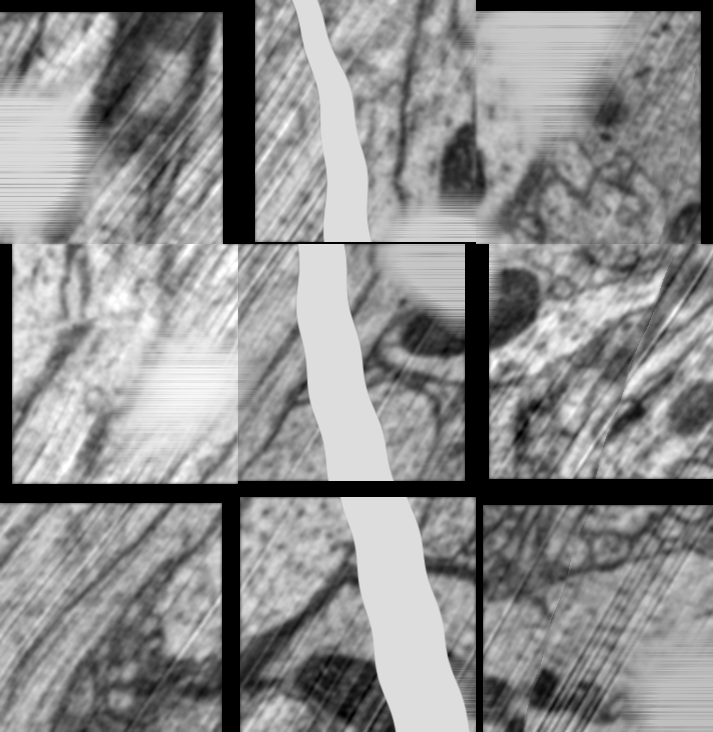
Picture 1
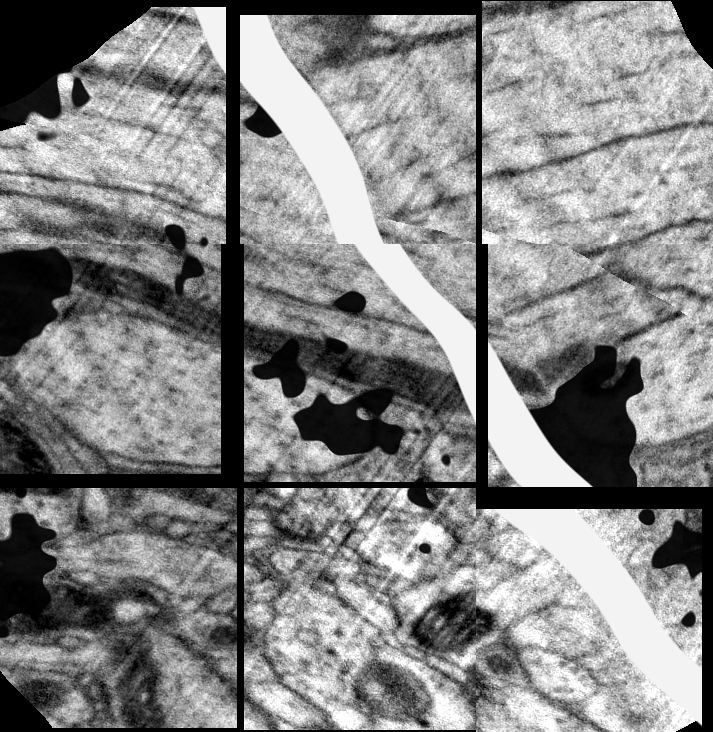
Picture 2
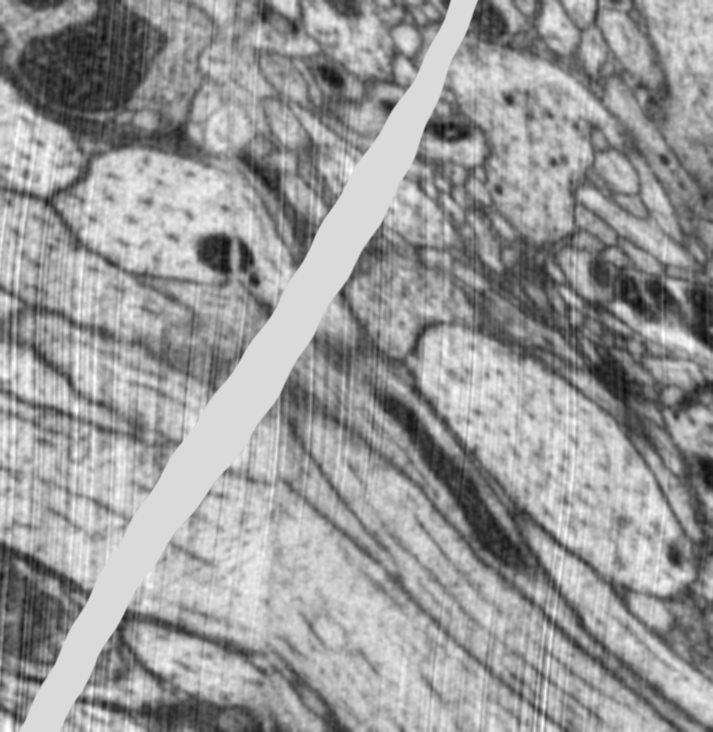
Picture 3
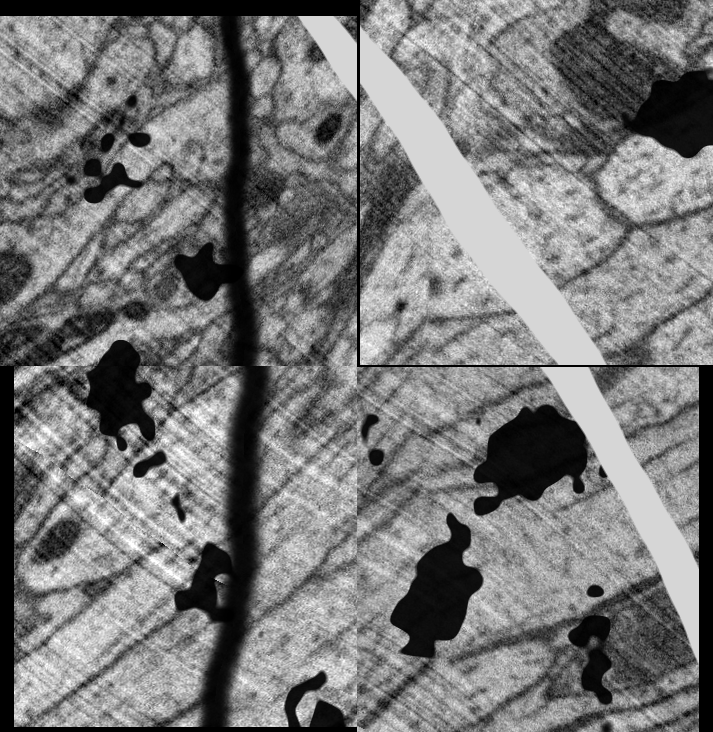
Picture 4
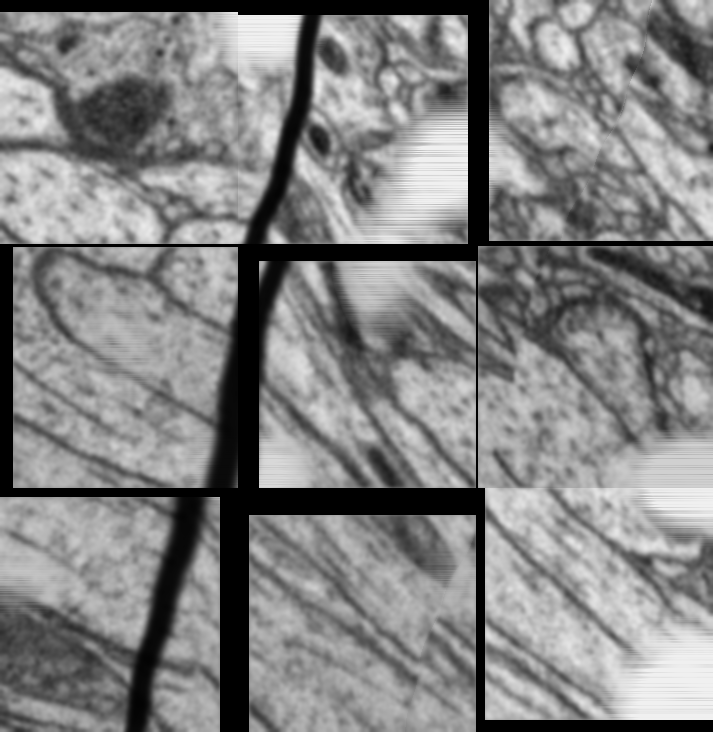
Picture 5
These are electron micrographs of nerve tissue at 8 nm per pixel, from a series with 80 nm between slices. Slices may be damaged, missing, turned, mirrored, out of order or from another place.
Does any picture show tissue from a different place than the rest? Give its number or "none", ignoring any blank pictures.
none

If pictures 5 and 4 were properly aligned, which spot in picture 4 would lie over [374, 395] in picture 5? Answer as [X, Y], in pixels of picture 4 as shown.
[296, 373]

